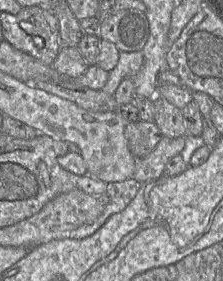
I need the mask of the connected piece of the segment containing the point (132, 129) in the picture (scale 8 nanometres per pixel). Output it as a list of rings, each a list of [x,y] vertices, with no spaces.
[[[154,122],[127,123],[124,135],[131,154],[136,159],[142,159],[149,155],[163,137]]]

